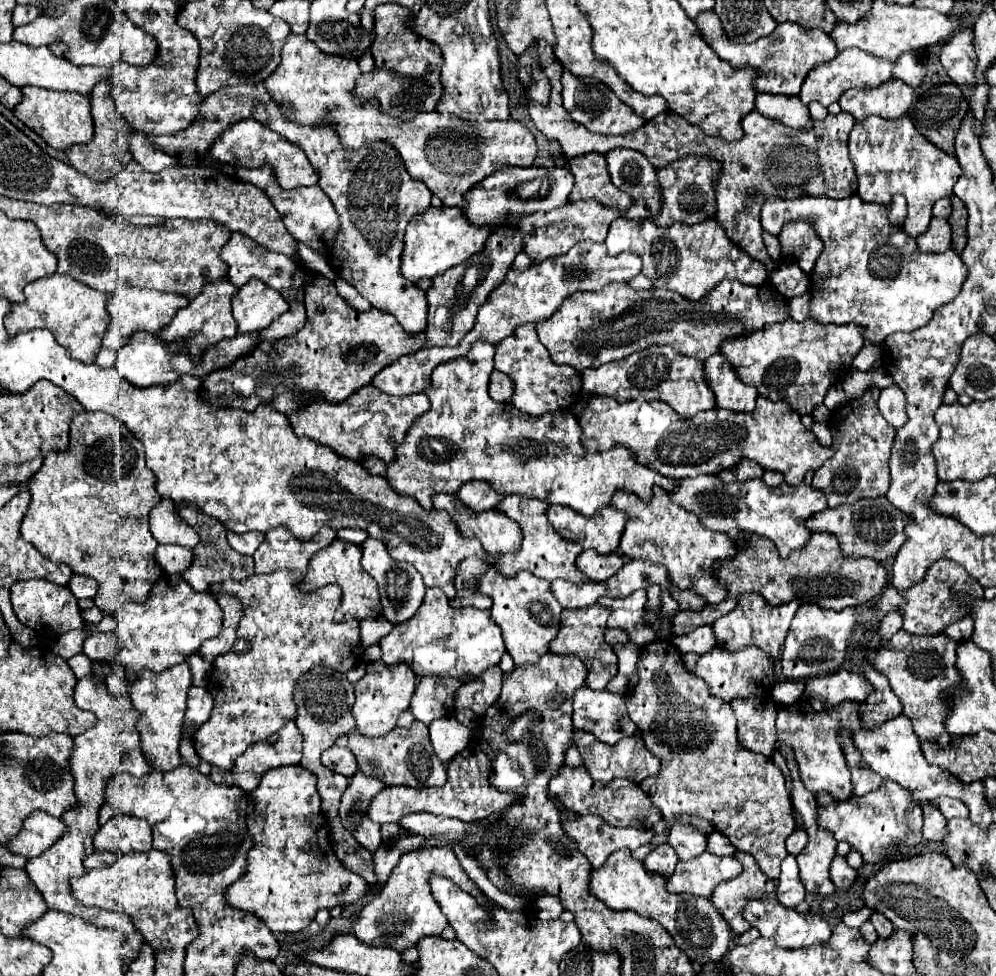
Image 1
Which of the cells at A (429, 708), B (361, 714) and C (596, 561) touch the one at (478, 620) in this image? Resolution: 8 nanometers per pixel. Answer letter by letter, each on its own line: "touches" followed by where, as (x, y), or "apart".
A: touches (440, 678)
B: touches (398, 664)
C: apart

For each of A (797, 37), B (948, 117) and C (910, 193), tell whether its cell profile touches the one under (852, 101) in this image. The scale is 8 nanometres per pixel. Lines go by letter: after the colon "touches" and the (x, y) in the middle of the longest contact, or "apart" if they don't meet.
A: apart
B: touches (910, 106)
C: touches (880, 116)

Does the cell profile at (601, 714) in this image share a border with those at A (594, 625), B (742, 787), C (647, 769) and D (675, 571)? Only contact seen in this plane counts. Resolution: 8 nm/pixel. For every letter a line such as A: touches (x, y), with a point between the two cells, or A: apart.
A: touches (593, 689)
B: touches (629, 715)
C: touches (600, 740)
D: apart

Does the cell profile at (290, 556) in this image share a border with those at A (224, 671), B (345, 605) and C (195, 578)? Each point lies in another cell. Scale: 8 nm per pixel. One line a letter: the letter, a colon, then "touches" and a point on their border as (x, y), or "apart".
A: touches (271, 572)
B: touches (316, 552)
C: touches (253, 564)

